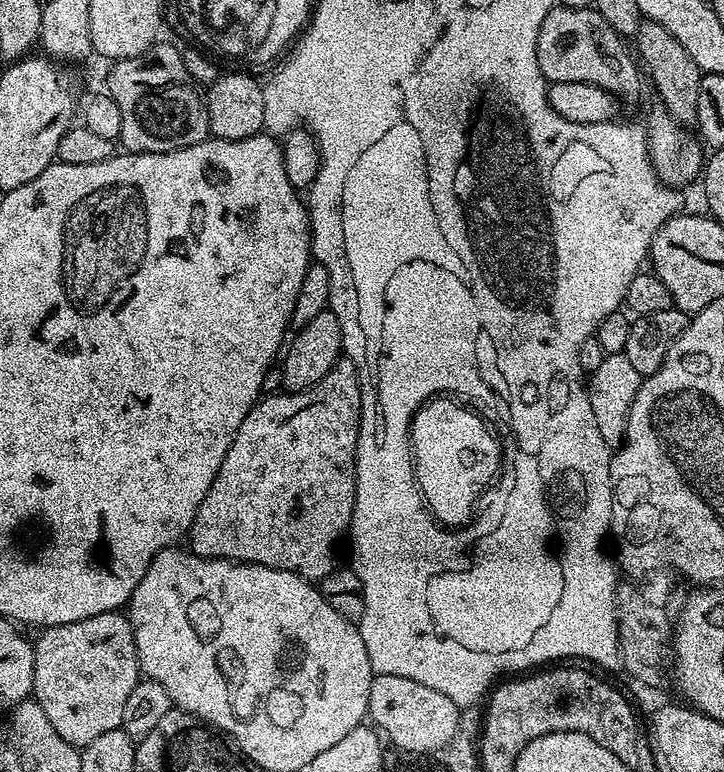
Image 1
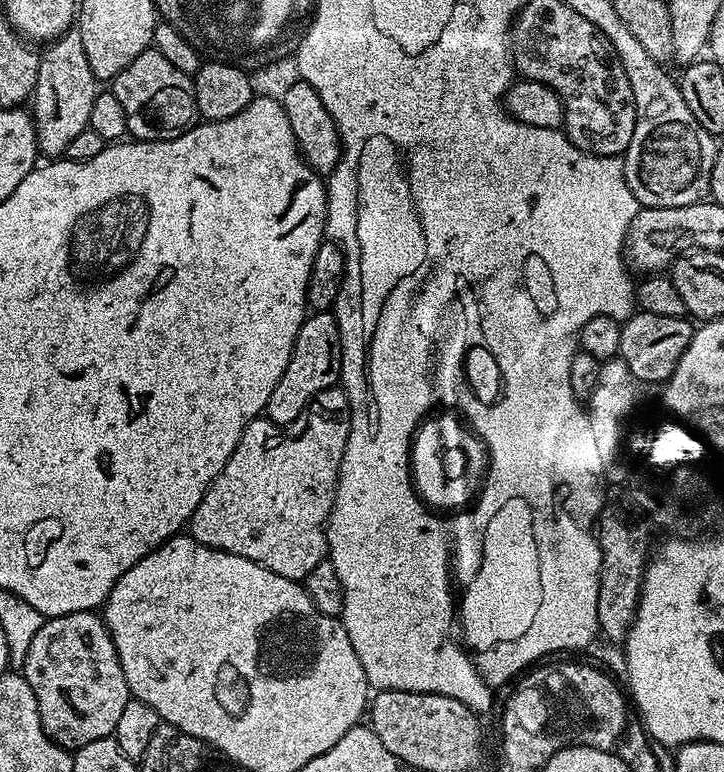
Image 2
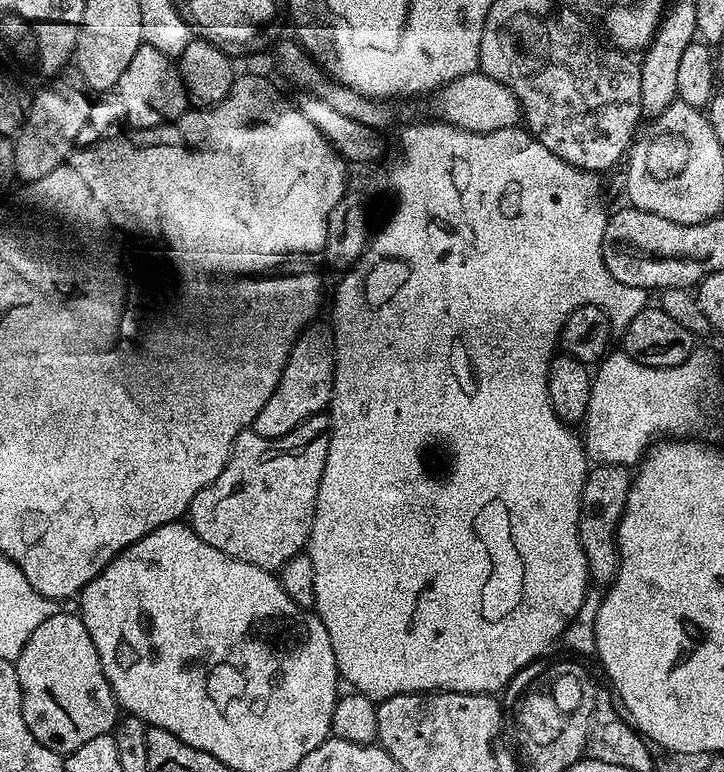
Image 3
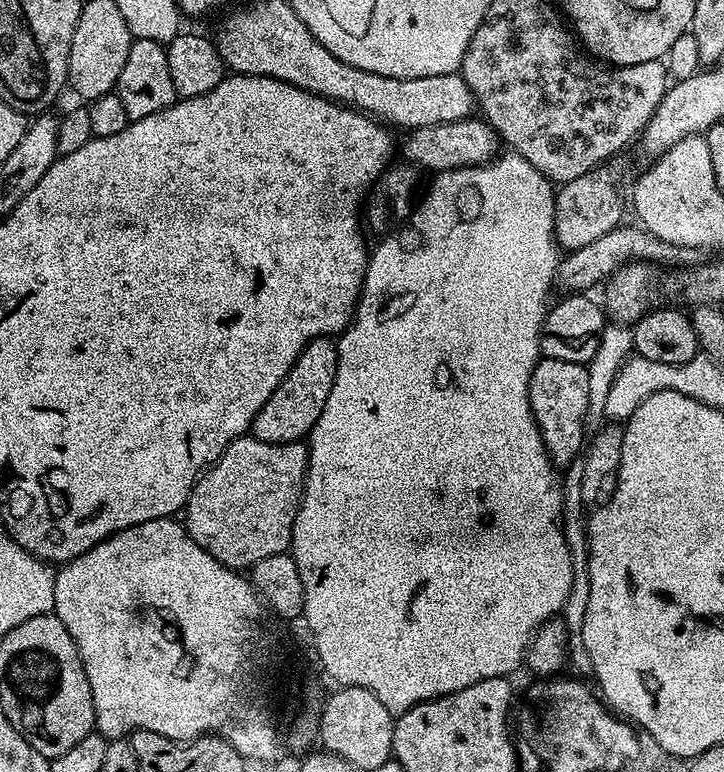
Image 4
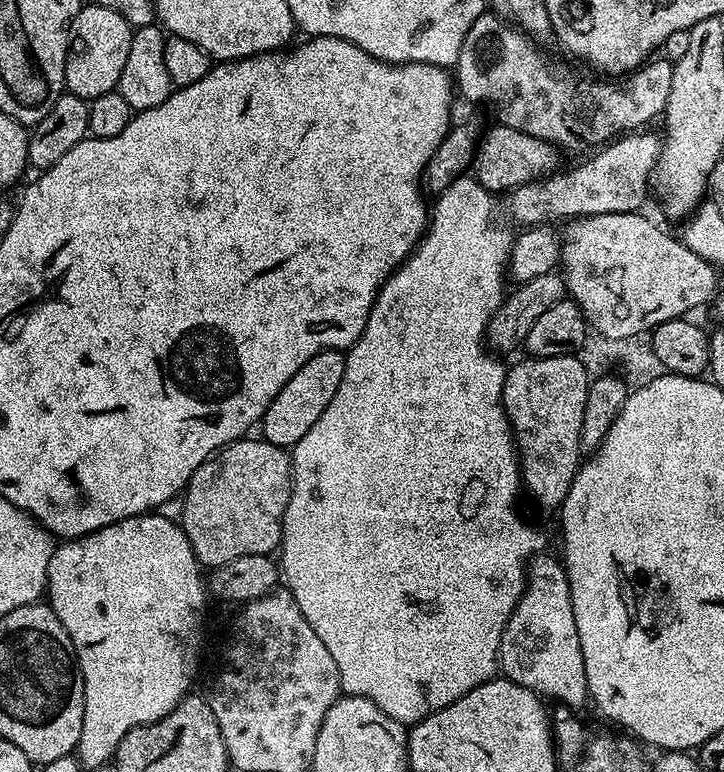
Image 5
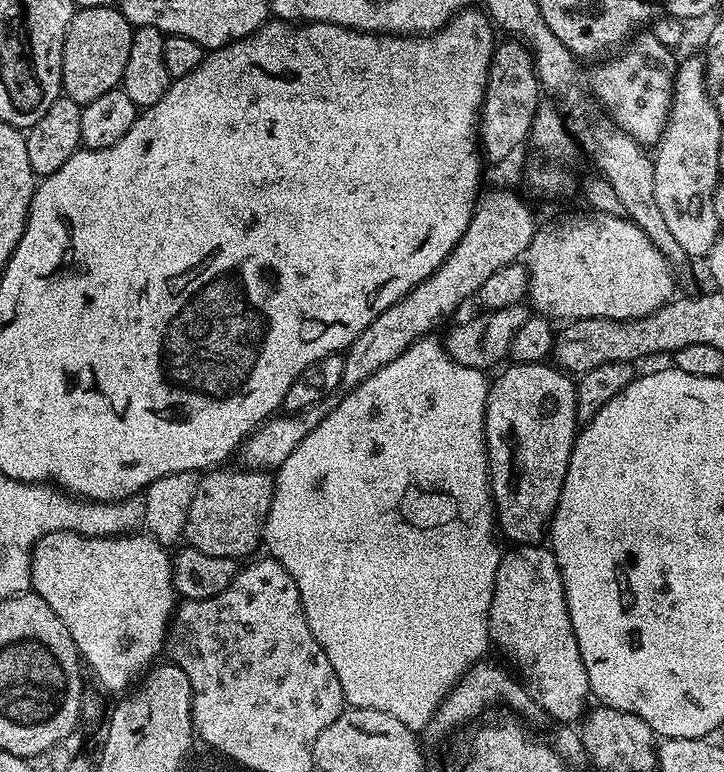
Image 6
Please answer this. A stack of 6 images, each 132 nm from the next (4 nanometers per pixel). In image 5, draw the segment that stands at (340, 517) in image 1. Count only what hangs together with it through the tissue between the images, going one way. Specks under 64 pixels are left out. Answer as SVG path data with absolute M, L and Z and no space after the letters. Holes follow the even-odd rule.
M241 438L227 444L207 460L190 478L182 493L184 520L182 527L197 560L205 569L221 568L243 556L266 556L280 547L284 511L292 493L292 458L287 448L274 446L263 438Z

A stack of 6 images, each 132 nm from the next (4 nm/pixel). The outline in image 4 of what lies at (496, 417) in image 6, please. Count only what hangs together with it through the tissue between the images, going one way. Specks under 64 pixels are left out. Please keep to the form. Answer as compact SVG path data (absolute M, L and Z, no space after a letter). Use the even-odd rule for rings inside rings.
M542 358L530 374L530 410L540 427L544 445L553 464L567 466L581 455L586 439L583 423L589 401L589 379L584 364Z

